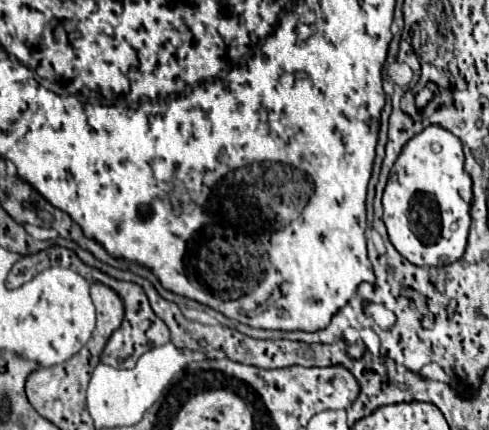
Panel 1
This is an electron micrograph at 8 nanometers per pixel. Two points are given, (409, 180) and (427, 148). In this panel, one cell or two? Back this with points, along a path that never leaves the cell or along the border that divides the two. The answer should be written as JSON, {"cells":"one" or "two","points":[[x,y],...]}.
{"cells":"one","points":[[424,170]]}

